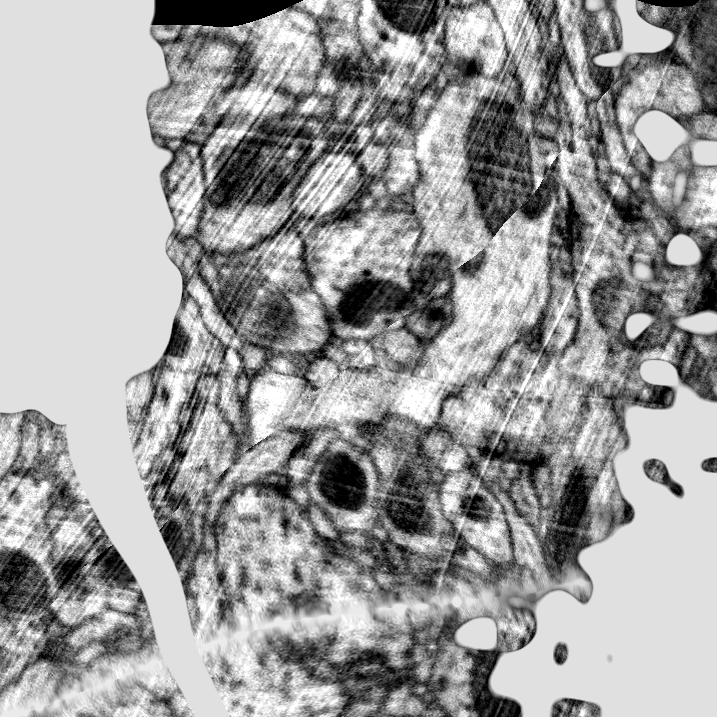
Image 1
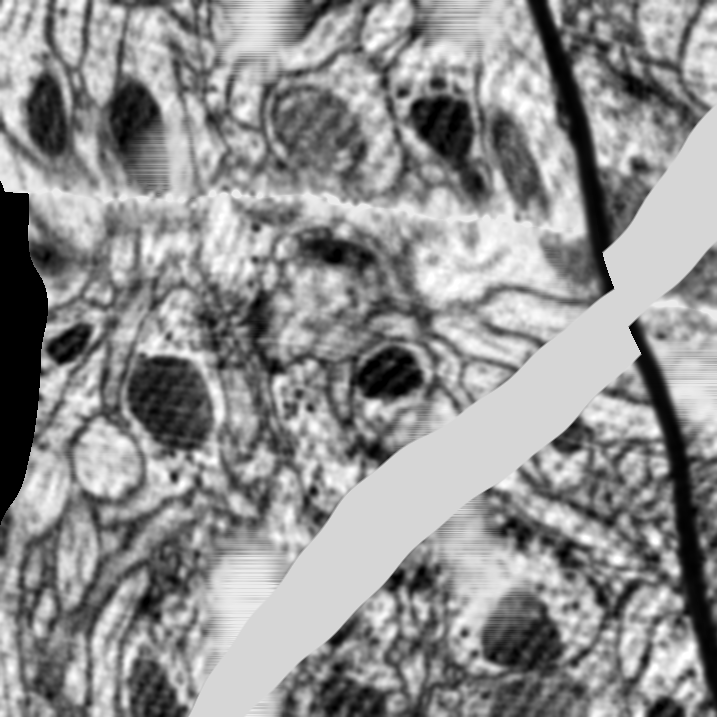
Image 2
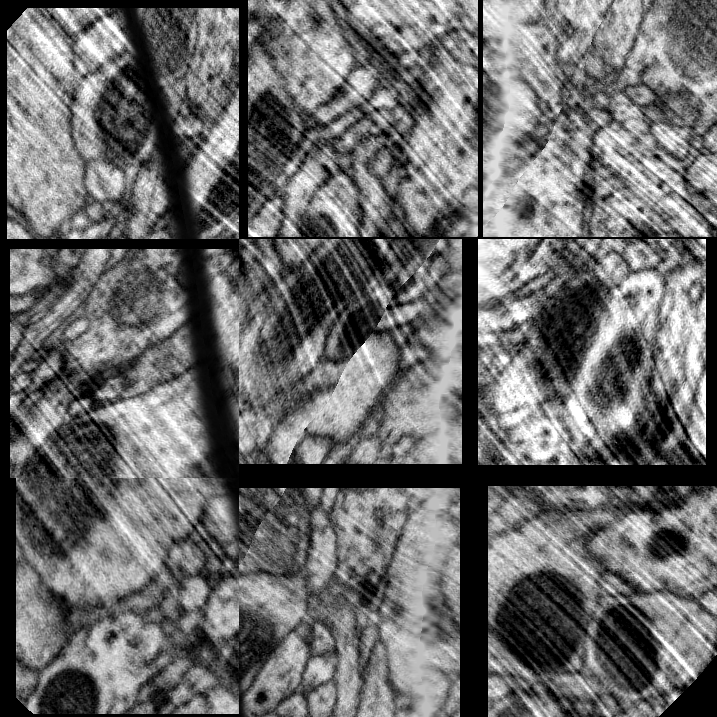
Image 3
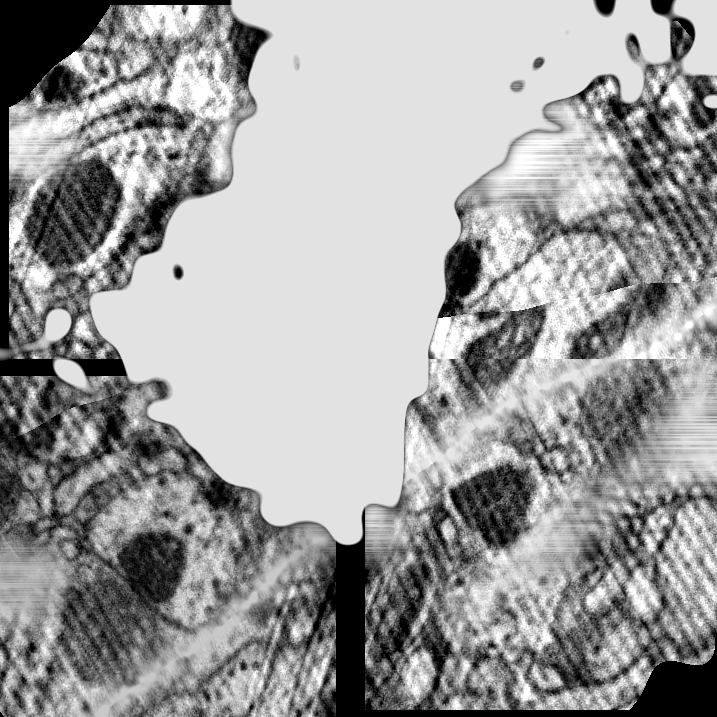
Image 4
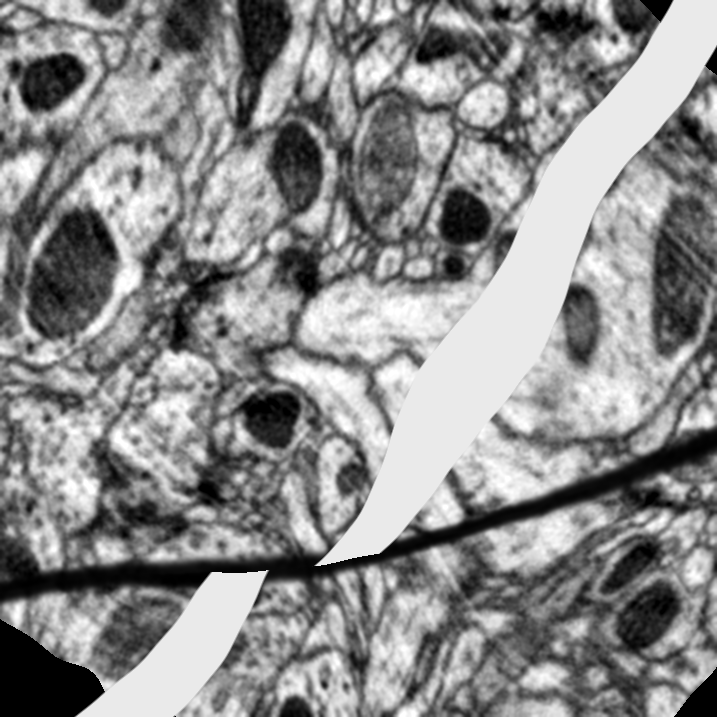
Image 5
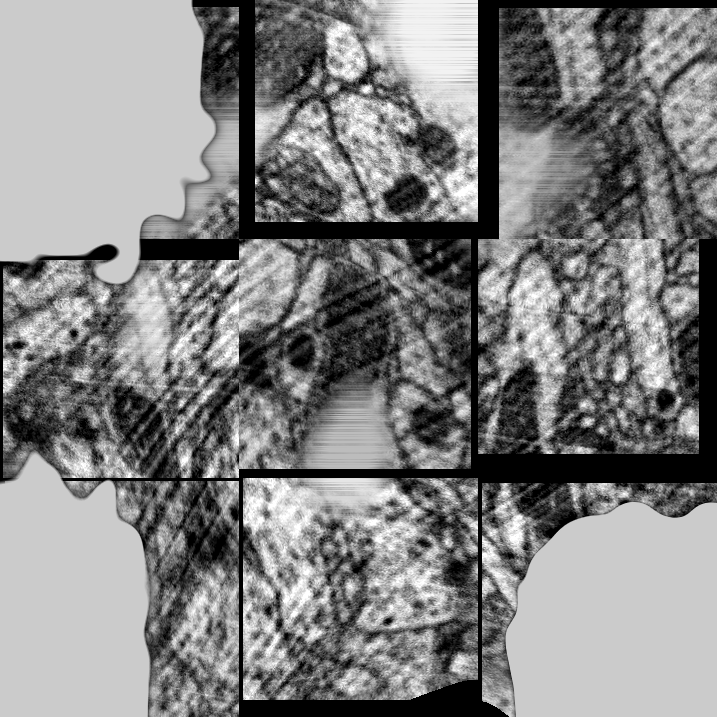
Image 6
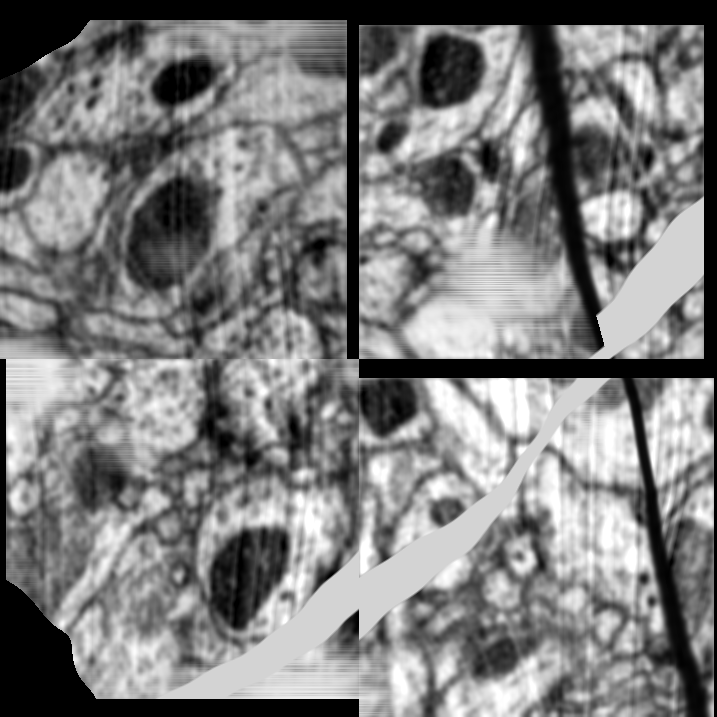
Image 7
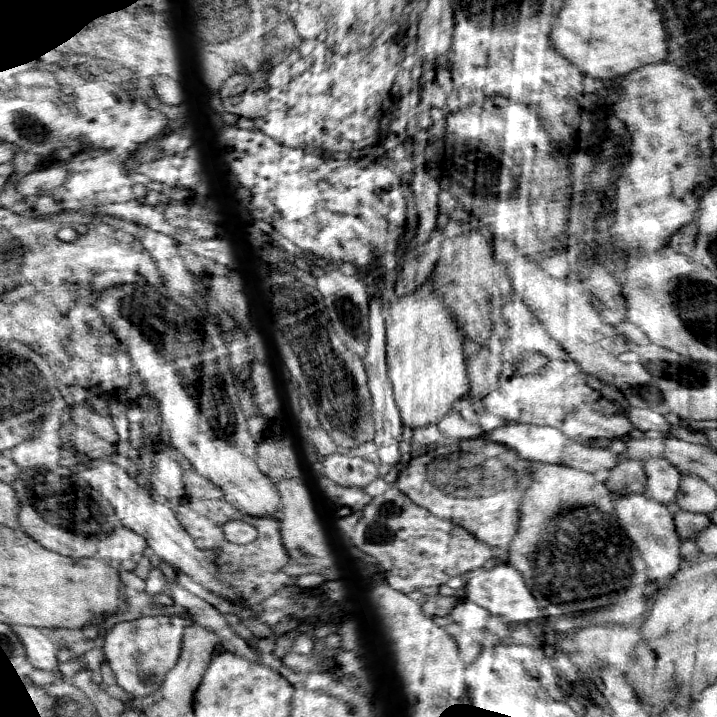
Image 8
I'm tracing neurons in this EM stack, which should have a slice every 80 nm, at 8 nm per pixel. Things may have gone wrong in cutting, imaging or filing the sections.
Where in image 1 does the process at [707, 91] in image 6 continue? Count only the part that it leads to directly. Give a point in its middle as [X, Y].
[704, 178]

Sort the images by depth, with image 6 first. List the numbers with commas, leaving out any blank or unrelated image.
6, 8, 3, 1, 7, 5, 2, 4

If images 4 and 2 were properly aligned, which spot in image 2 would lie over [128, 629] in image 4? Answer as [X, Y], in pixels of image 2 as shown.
[548, 697]

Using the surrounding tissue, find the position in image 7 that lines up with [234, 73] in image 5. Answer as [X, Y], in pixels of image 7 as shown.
[389, 105]

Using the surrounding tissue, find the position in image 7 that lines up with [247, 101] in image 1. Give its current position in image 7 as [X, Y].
[649, 93]

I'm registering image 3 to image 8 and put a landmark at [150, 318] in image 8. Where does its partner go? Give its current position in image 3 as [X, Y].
[261, 116]

